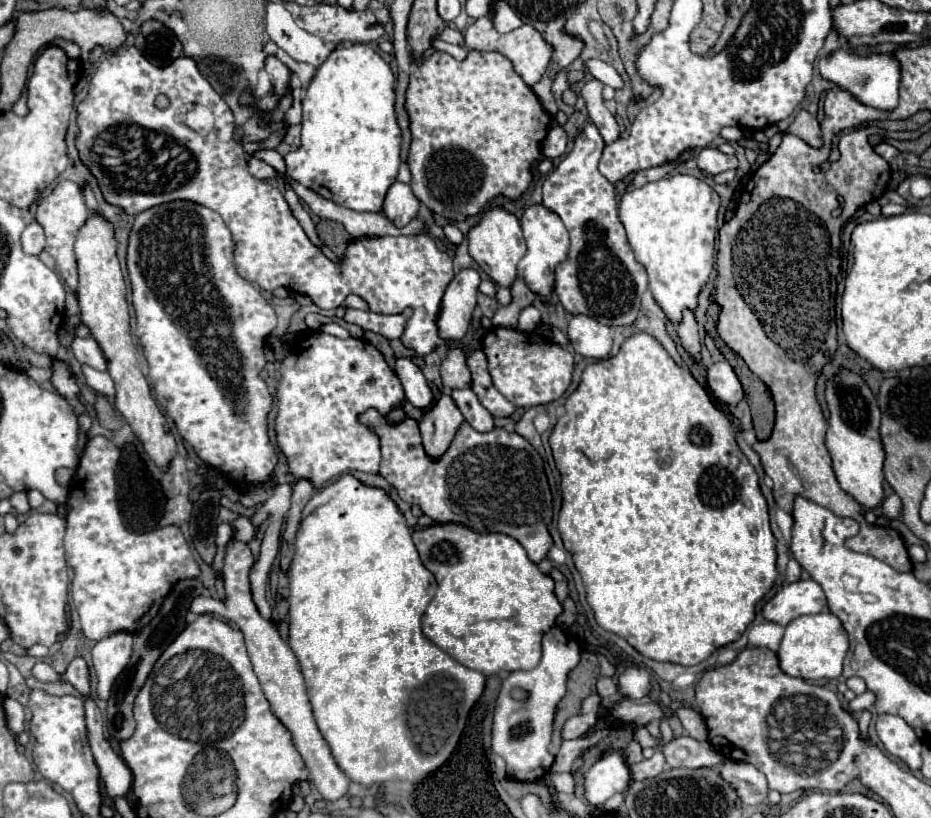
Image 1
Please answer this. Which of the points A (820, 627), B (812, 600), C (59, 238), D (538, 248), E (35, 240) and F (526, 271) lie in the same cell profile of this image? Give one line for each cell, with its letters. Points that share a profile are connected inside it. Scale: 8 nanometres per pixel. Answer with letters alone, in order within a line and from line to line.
A
B
C
D F
E

